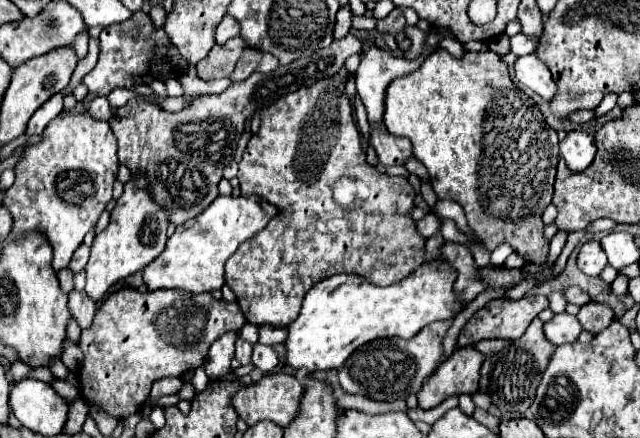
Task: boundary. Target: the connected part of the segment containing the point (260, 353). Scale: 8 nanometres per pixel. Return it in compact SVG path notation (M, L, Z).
M254 344L254 354L252 354L252 362L256 368L260 368L264 374L272 372L280 360L278 354L274 352L272 346L264 346L264 344Z

